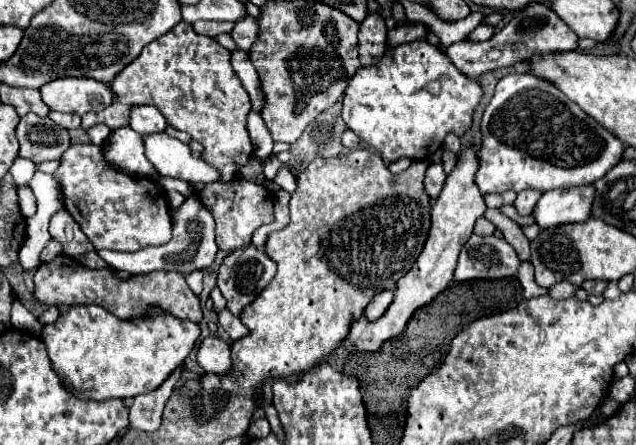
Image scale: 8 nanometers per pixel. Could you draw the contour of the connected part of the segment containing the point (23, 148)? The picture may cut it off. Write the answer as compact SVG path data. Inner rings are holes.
M28 113L20 119L16 137L20 141L20 157L30 159L32 163L60 159L70 147L68 131L54 125L50 117L38 117L36 113Z

